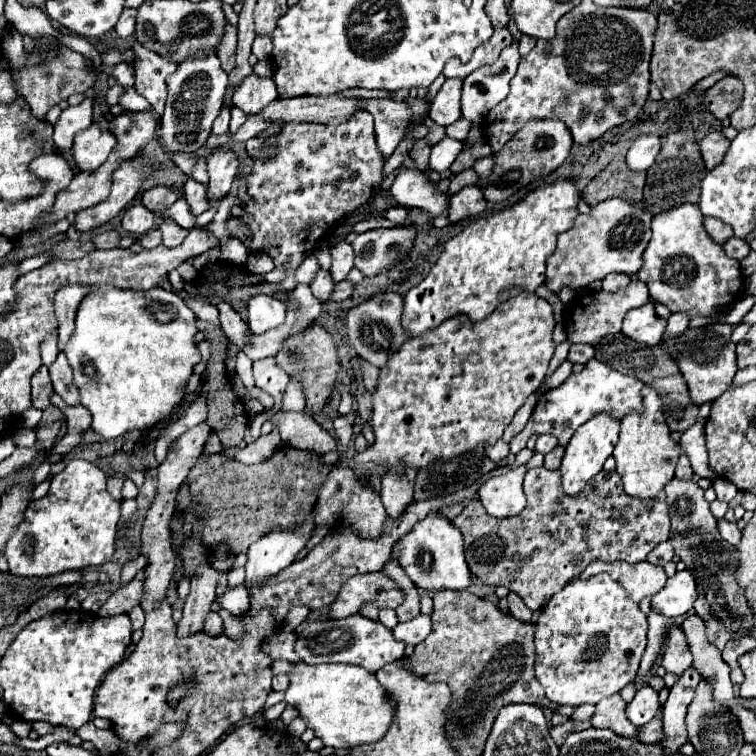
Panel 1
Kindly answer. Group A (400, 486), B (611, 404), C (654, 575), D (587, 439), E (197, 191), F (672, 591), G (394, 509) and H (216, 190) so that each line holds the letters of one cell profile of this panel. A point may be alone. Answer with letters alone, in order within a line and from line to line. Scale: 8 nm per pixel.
A G
B
C
D
E
F
H

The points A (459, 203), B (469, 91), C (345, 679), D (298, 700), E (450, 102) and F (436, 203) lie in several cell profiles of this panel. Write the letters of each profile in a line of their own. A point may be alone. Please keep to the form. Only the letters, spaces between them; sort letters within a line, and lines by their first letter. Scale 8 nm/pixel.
A
B
C D
E
F

